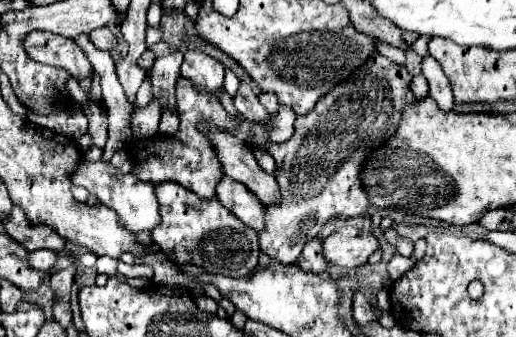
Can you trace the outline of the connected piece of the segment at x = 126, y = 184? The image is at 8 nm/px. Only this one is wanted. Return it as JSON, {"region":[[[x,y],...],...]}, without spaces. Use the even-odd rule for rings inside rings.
{"region":[[[84,160],[76,168],[76,172],[70,176],[70,180],[72,184],[84,186],[92,196],[96,196],[108,208],[116,210],[120,216],[120,222],[124,222],[124,226],[128,226],[132,232],[142,232],[142,230],[152,232],[160,222],[154,182],[142,182],[134,174],[122,174],[112,164],[84,162]]]}

